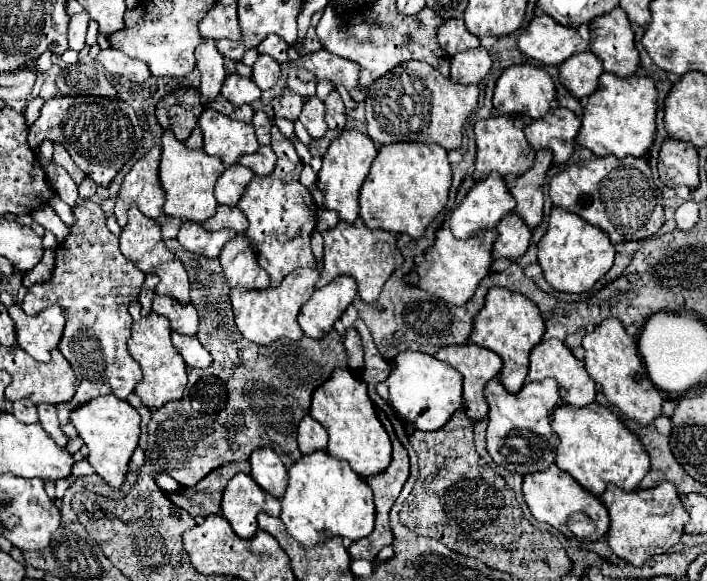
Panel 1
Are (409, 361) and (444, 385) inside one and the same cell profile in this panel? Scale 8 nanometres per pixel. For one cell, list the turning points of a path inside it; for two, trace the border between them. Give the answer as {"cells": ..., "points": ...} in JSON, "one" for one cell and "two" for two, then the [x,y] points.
{"cells":"one","points":[[423,383]]}

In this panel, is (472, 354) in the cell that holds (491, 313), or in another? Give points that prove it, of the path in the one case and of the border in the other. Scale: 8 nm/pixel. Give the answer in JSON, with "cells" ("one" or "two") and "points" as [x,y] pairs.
{"cells":"two","points":[[468,342],[486,347],[499,355],[503,360],[503,368],[498,378]]}

